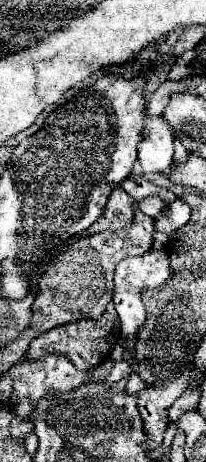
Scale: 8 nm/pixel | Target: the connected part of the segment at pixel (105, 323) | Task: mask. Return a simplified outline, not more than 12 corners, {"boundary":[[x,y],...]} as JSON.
{"boundary":[[113,302],[99,320],[37,336],[29,360],[63,354],[79,370],[107,360],[119,342]]}

